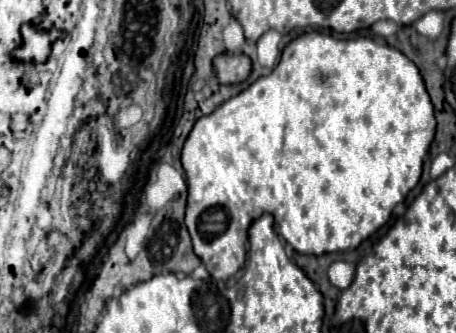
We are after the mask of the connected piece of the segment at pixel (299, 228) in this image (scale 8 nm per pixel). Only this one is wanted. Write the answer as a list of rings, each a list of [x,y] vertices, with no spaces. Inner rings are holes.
[[[316,31],[296,37],[284,47],[280,63],[270,75],[256,79],[248,89],[224,101],[210,115],[200,117],[194,123],[184,143],[182,165],[184,165],[186,181],[188,181],[188,207],[186,207],[184,223],[190,231],[194,253],[202,259],[204,267],[214,279],[228,281],[234,273],[240,271],[240,267],[246,261],[246,239],[248,239],[246,231],[250,223],[260,217],[260,213],[270,213],[274,217],[276,233],[282,235],[298,253],[322,255],[322,253],[332,253],[332,251],[356,249],[364,239],[368,239],[374,231],[378,231],[390,219],[392,209],[398,203],[402,203],[406,193],[414,189],[414,185],[418,183],[424,157],[434,139],[434,131],[436,131],[436,121],[434,121],[432,101],[426,93],[418,67],[404,53],[400,53],[398,49],[390,45],[380,45],[370,37],[336,39],[332,35],[322,35]]]

